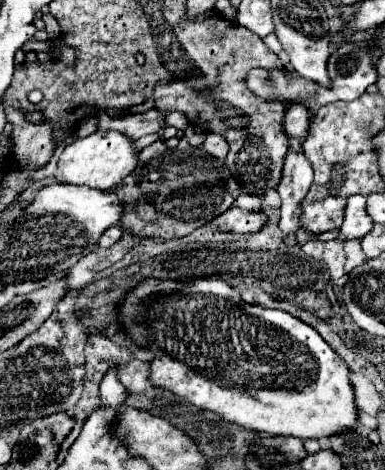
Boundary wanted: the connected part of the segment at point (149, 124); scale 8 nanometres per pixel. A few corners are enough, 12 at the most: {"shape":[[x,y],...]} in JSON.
{"shape":[[158,109],[110,119],[102,113],[98,129],[118,129],[140,139],[158,132],[165,117]]}

